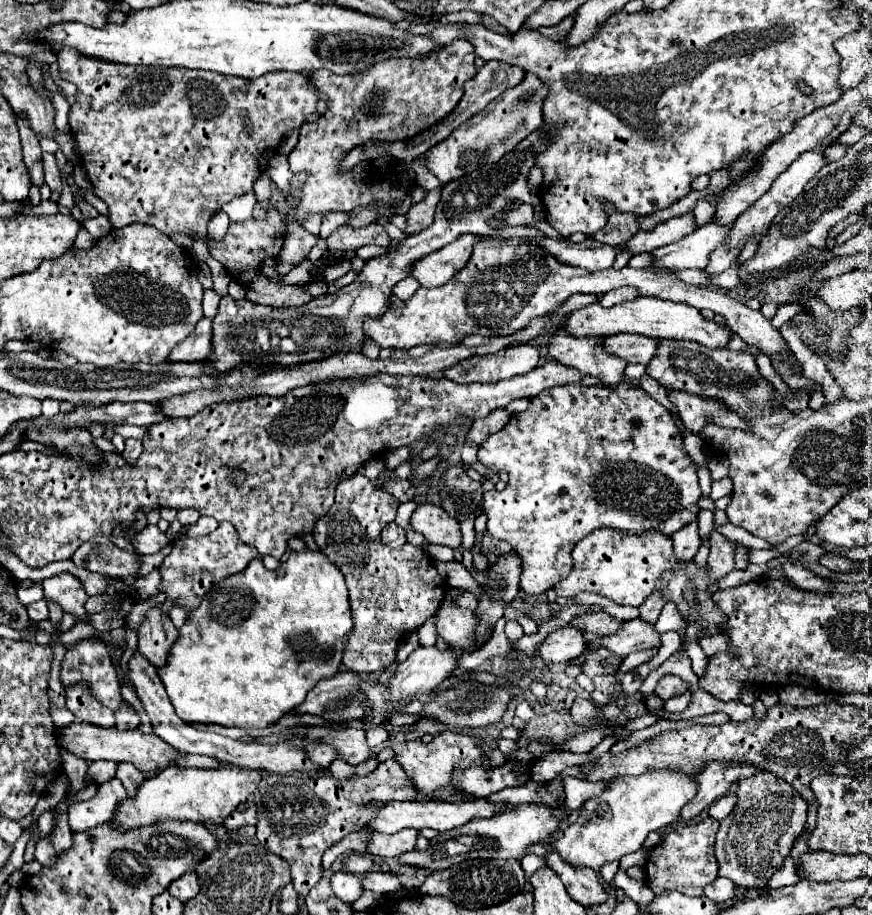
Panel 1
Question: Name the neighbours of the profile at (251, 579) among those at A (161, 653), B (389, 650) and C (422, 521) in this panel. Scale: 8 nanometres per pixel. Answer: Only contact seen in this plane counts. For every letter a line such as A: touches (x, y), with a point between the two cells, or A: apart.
A: touches (170, 652)
B: touches (347, 598)
C: apart

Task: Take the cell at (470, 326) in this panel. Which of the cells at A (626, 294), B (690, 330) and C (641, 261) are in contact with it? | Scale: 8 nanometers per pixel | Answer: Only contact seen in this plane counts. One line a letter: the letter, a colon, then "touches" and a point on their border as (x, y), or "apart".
A: touches (624, 286)
B: touches (672, 300)
C: touches (637, 268)

